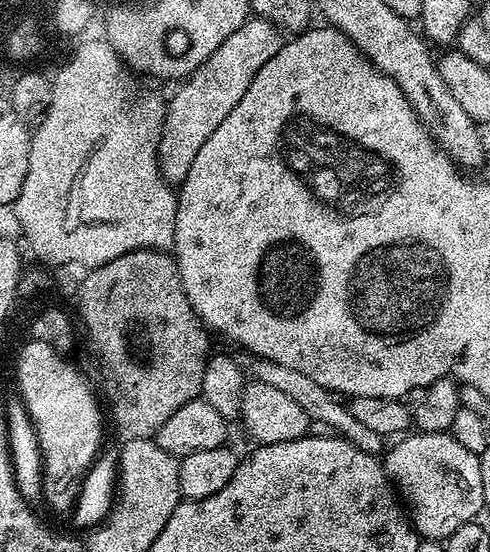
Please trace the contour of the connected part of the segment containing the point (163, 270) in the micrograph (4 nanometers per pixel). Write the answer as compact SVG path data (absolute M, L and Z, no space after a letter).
M132 250L107 264L92 267L86 274L89 275L80 279L75 302L77 302L78 308L81 309L81 322L85 325L86 332L89 333L90 344L97 349L97 354L101 357L101 362L105 365L106 372L113 377L113 382L117 385L117 391L113 394L113 418L117 421L118 428L125 433L125 436L129 438L153 438L157 430L163 428L163 424L172 414L179 412L179 408L183 408L183 404L187 404L190 400L200 395L203 372L207 368L211 357L211 349L209 350L210 331L205 323L198 318L197 313L193 311L193 305L189 303L187 296L183 292L183 284L172 253L163 250Z

